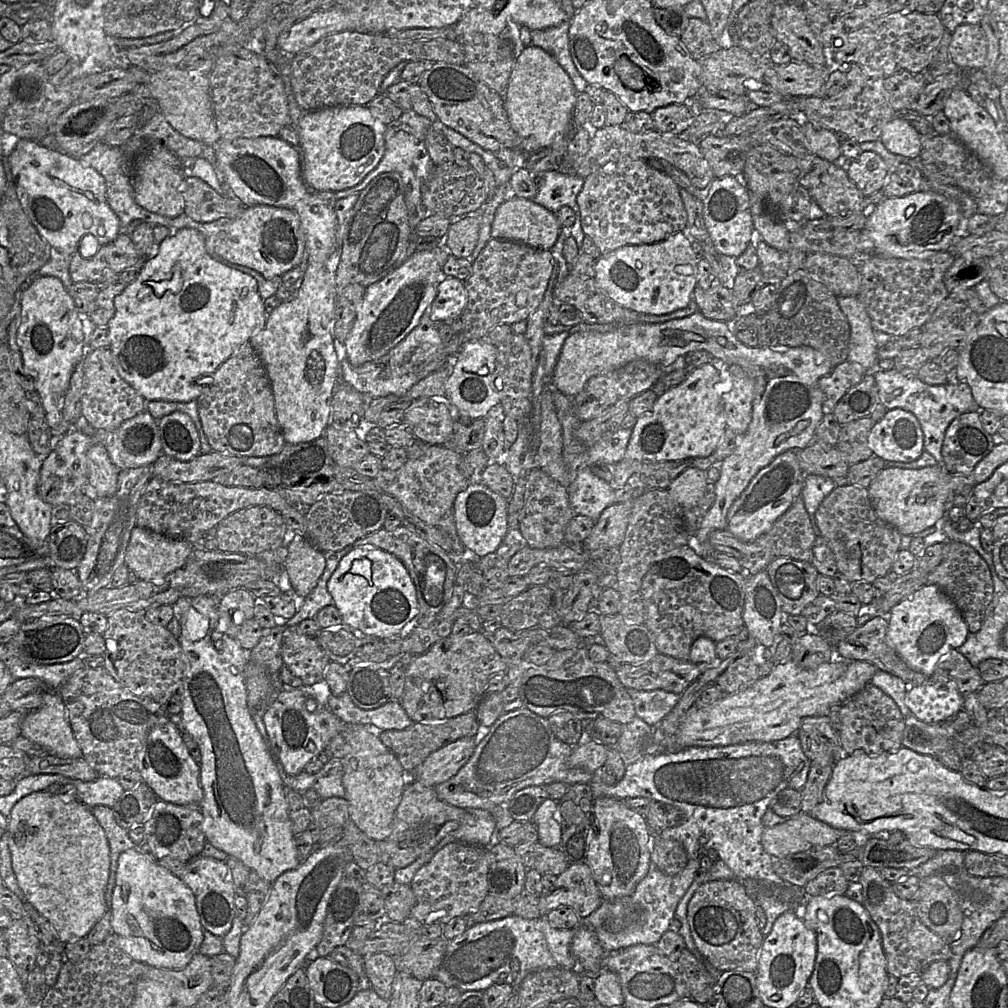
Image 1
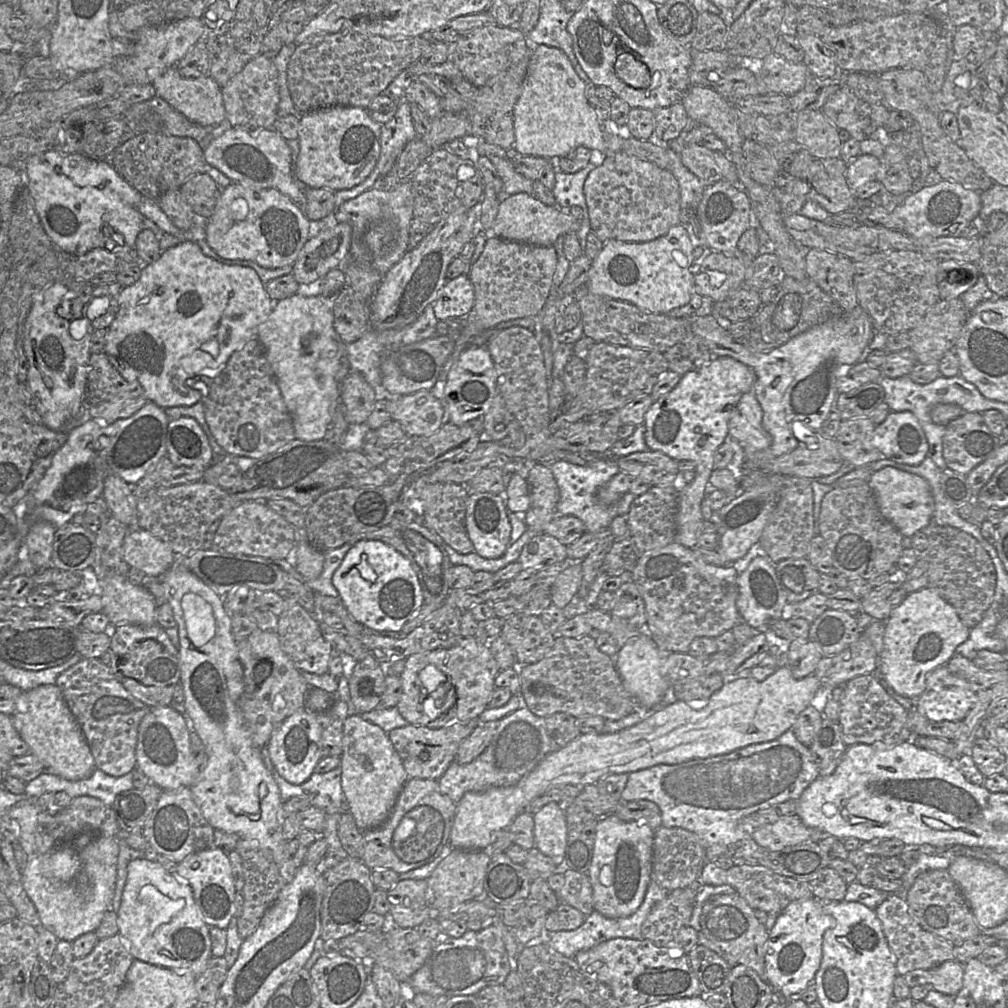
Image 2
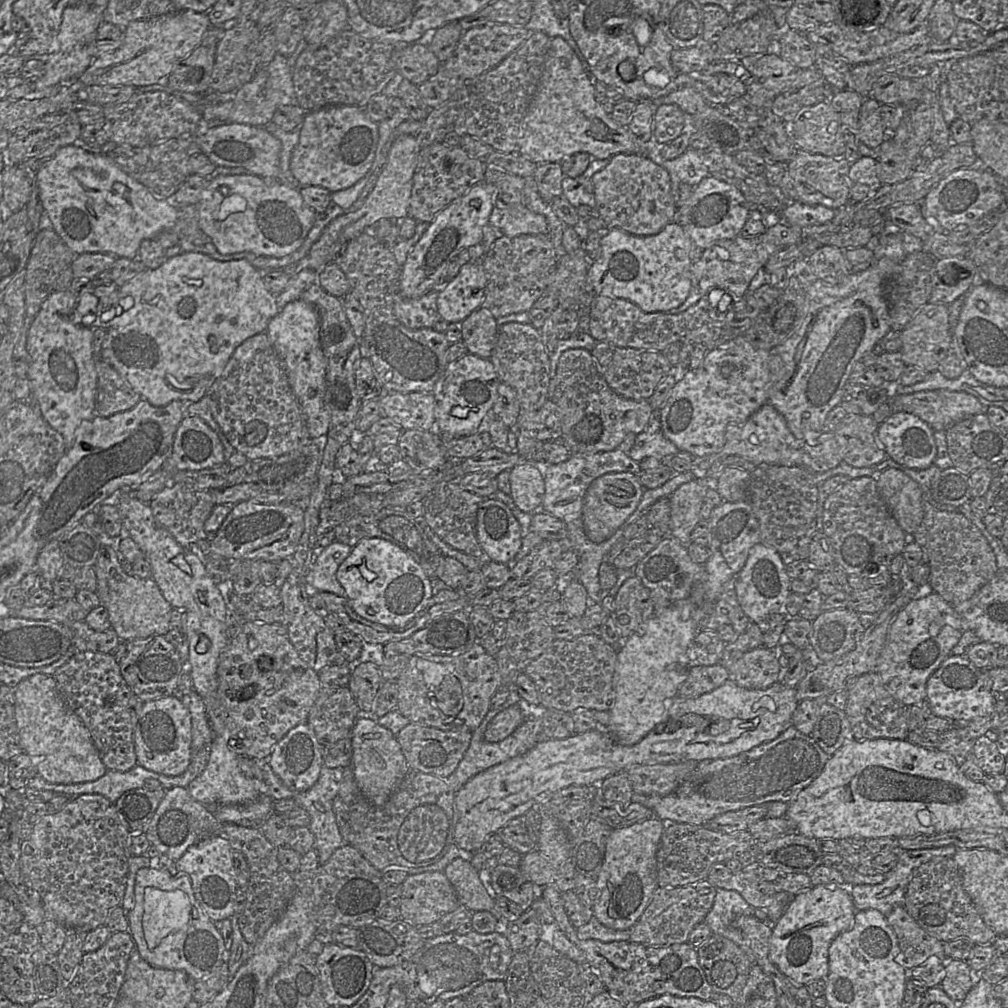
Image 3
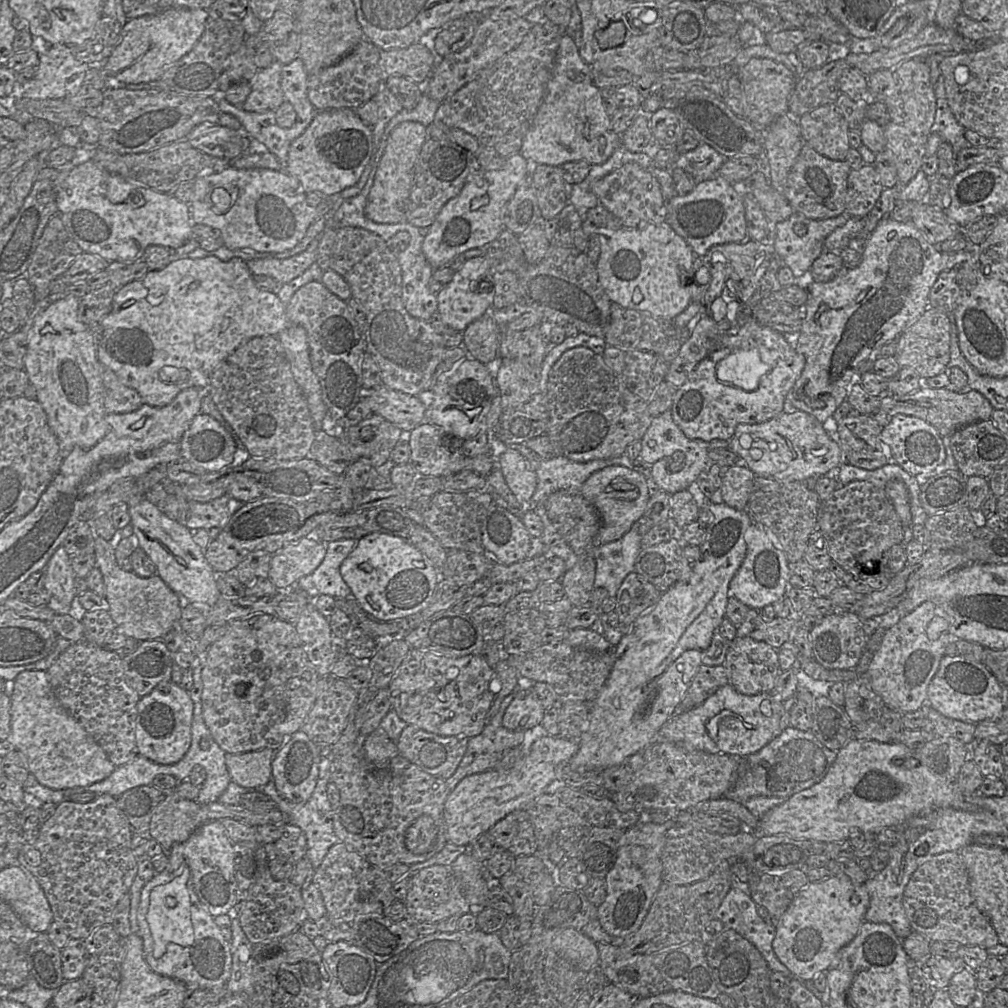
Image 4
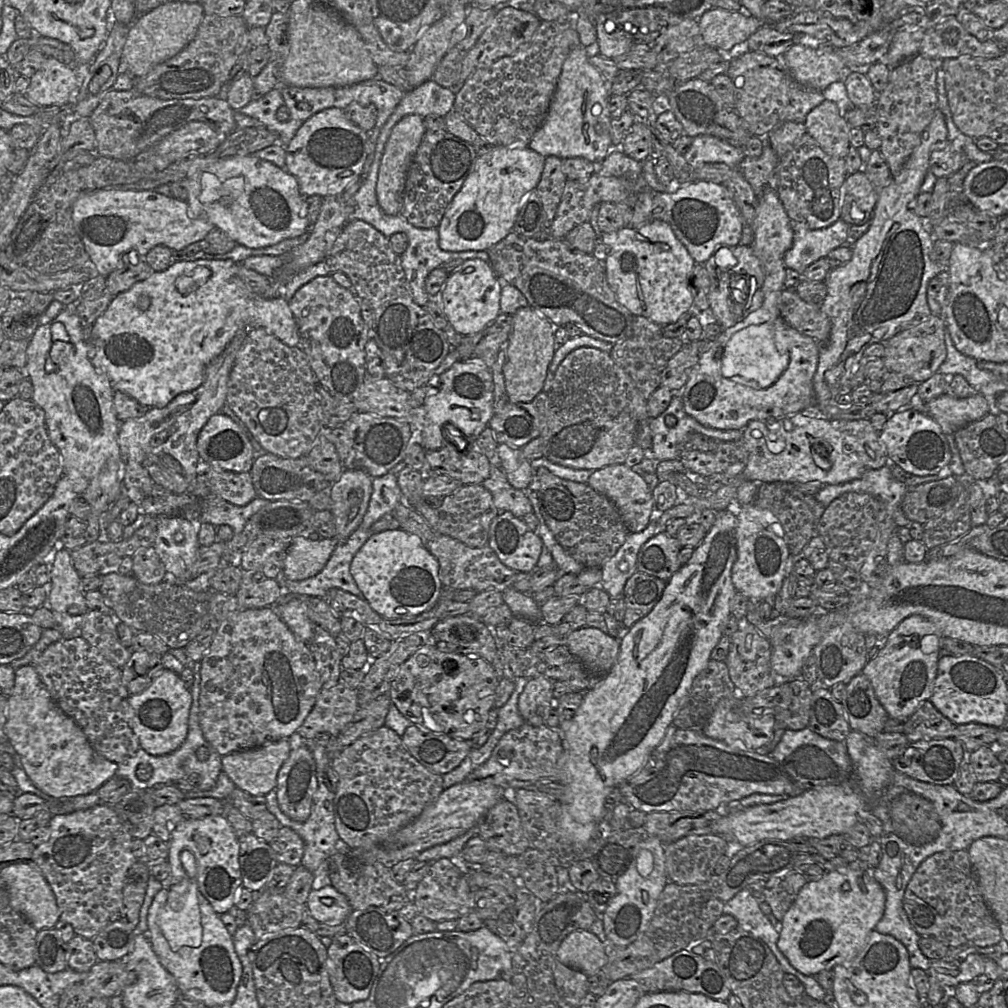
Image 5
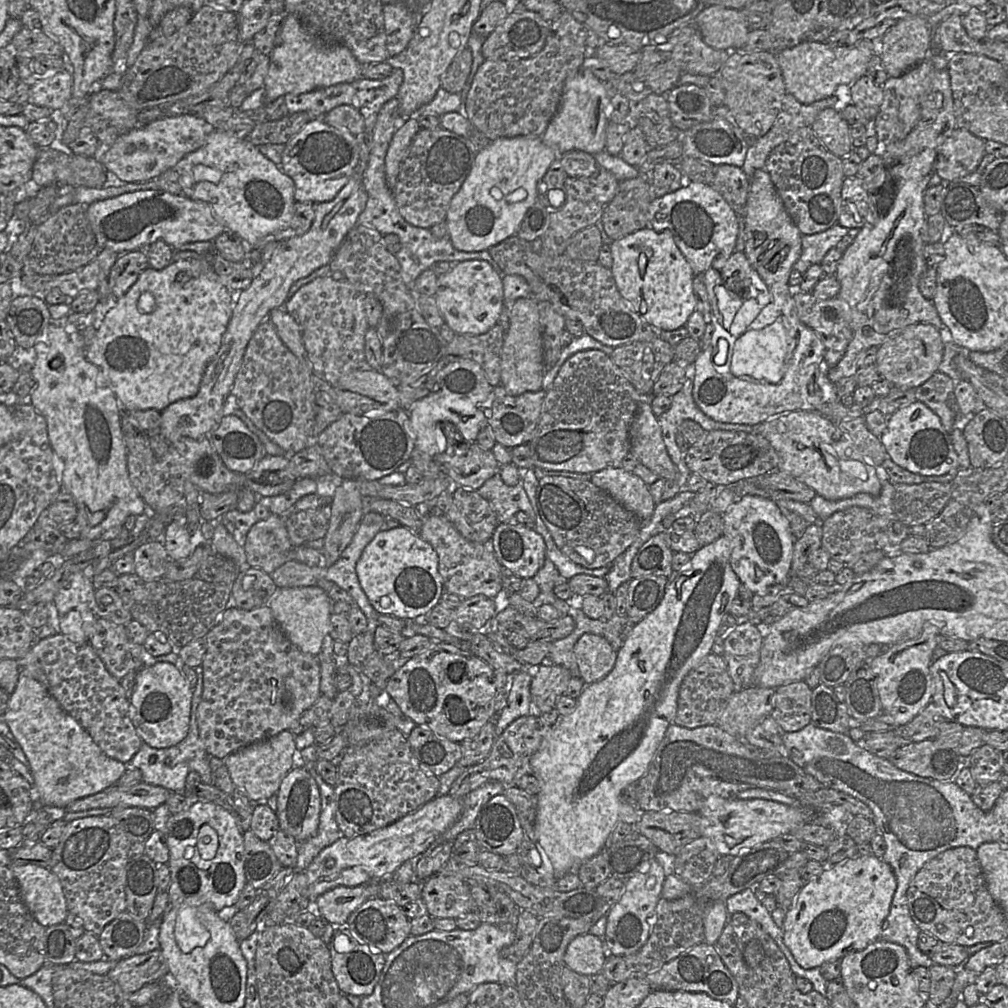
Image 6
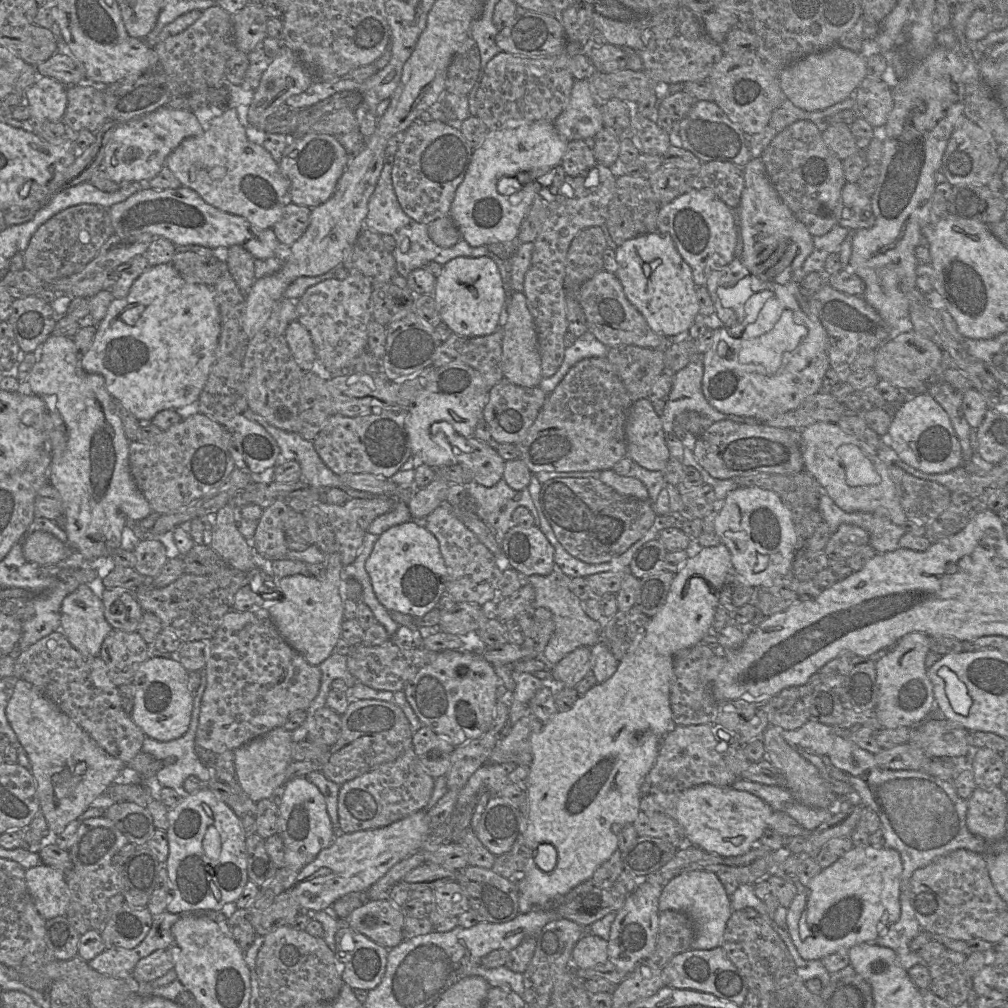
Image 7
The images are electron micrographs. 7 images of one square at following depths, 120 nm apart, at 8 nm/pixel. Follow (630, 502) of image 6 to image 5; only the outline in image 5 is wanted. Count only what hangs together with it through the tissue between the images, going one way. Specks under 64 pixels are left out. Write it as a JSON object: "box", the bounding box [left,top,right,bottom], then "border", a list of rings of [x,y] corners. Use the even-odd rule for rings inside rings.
{"box":[587,464,654,533],"border":[[[625,464],[611,465],[594,471],[587,484],[616,505],[623,523],[630,533],[643,531],[654,519],[653,491],[639,473]]]}

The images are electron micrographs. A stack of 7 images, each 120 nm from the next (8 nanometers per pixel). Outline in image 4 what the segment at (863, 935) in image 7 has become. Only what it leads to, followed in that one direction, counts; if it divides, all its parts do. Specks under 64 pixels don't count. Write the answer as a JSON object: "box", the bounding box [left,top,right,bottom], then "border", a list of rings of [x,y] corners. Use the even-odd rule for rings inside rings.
{"box":[773,875,869,981],"border":[[[832,875],[817,882],[810,882],[800,890],[776,926],[773,950],[778,959],[800,981],[812,981],[819,972],[827,972],[837,952],[857,935],[869,906],[869,895],[864,884],[855,884],[846,875]]]}

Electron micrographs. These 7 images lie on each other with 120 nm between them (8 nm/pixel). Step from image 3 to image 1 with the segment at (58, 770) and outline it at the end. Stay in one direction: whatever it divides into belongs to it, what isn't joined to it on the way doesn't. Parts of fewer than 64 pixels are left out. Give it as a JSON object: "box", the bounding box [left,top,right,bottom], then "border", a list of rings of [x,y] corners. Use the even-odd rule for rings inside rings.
{"box":[21,691,83,758],"border":[[[47,691],[43,704],[25,714],[21,735],[45,748],[50,755],[59,758],[83,757],[59,692]]]}

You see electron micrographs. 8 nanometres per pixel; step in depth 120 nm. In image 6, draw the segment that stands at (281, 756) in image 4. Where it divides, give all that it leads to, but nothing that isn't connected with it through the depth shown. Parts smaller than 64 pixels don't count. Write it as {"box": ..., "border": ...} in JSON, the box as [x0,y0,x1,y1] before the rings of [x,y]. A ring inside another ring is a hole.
{"box":[277,767,321,842],"border":[[[293,767],[277,791],[277,811],[281,830],[297,842],[316,835],[321,812],[320,790],[304,767]]]}

